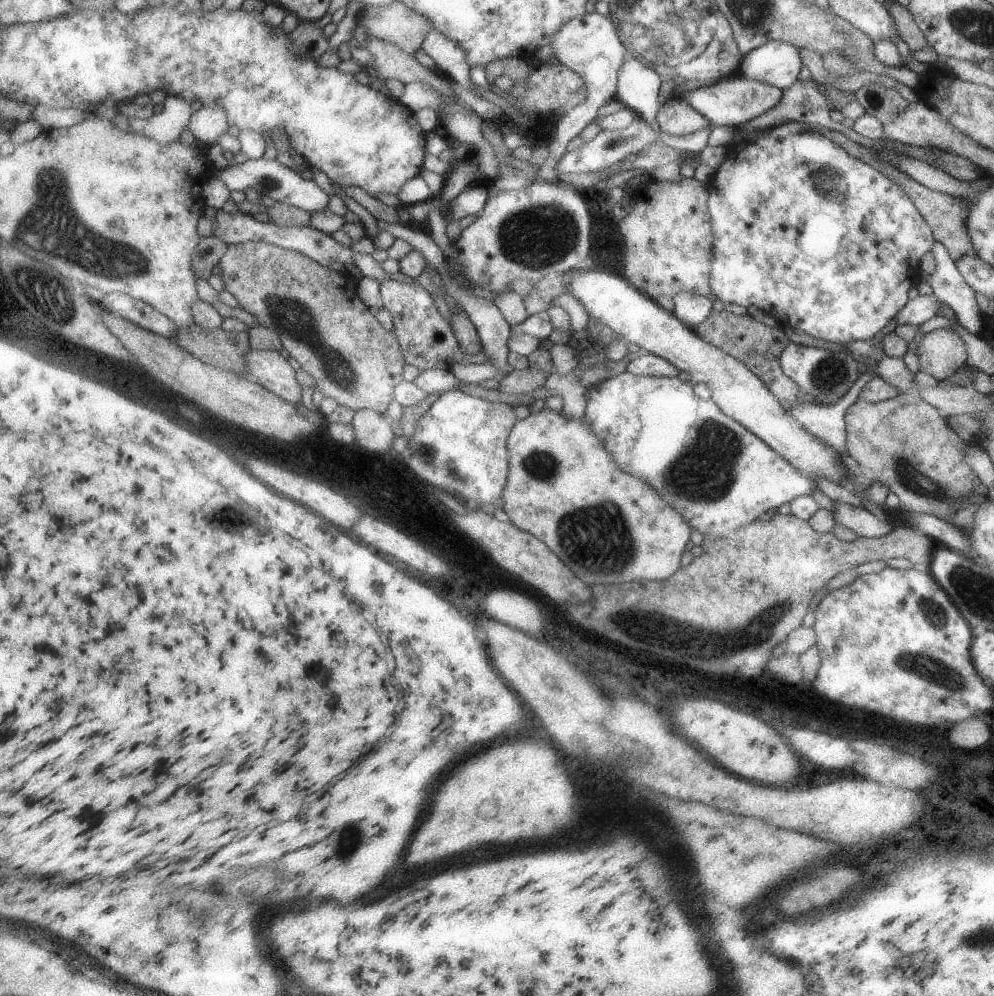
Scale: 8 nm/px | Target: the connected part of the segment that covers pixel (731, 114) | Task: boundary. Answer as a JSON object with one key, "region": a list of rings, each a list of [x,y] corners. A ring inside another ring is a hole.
{"region":[[[746,77],[734,80],[722,80],[716,84],[683,85],[682,92],[676,98],[686,101],[694,110],[703,114],[714,126],[737,127],[745,121],[760,116],[778,106],[781,102],[783,90],[774,85],[760,81],[753,81]]]}

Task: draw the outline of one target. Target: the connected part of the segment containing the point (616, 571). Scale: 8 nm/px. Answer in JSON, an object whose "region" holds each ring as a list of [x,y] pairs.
{"region":[[[544,408],[539,413],[530,415],[528,418],[516,423],[508,448],[511,448],[511,475],[503,496],[503,499],[506,500],[503,508],[506,508],[504,512],[507,519],[514,521],[520,528],[535,534],[546,542],[584,582],[587,582],[590,586],[594,583],[605,586],[629,583],[630,581],[661,581],[672,576],[681,567],[680,556],[682,556],[686,544],[690,542],[690,538],[694,538],[691,526],[683,516],[680,516],[679,512],[676,512],[675,508],[666,504],[659,493],[647,482],[622,471],[611,452],[608,452],[608,448],[596,436],[594,426],[592,426],[587,416],[580,418],[568,415],[564,408],[556,412]]]}

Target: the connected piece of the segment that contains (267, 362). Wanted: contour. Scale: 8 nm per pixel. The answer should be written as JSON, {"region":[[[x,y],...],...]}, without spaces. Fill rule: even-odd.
{"region":[[[256,350],[245,354],[250,371],[247,377],[263,384],[278,396],[297,404],[303,403],[304,387],[296,376],[297,368],[291,363],[289,354],[283,351]]]}

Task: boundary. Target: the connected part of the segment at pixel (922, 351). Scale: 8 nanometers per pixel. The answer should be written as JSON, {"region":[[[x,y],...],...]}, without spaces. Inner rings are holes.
{"region":[[[951,328],[926,333],[917,344],[921,370],[940,382],[967,365],[968,353],[965,342]]]}

